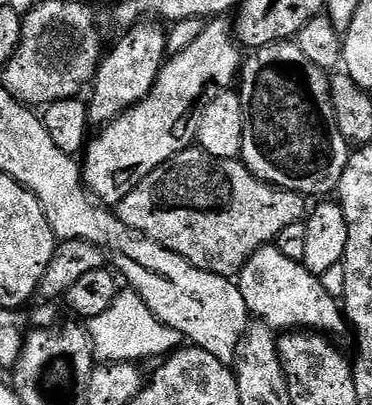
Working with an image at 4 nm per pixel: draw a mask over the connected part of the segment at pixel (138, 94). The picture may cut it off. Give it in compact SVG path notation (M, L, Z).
M156 23L131 26L125 32L128 34L109 53L107 50L101 56L100 66L96 68L96 78L92 80L90 92L86 97L88 119L93 126L109 125L114 119L118 119L118 115L122 115L127 109L150 95L160 74L160 68L164 66L166 60L168 34L159 27L161 28Z

